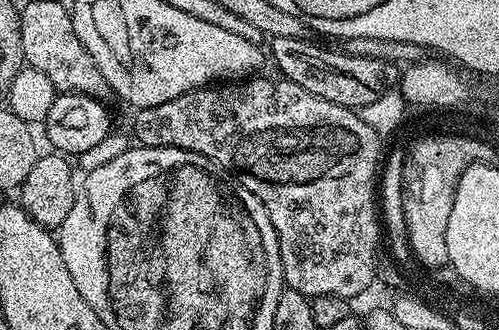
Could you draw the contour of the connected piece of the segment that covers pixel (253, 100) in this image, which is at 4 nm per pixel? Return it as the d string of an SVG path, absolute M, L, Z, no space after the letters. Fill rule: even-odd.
M248 78L243 82L224 82L219 86L196 88L193 92L178 94L178 98L170 98L170 102L162 102L162 106L139 109L132 120L132 128L136 131L135 143L145 148L181 148L204 156L231 172L239 184L246 186L250 194L260 199L276 231L284 282L287 287L298 290L309 298L322 294L334 294L345 298L360 296L371 286L376 274L378 276L376 252L378 252L379 245L375 237L377 228L381 226L378 219L378 173L382 168L382 154L380 158L382 140L376 136L374 130L370 130L370 126L366 126L366 122L362 122L362 118L353 109L343 108L334 102L326 102L326 98L318 98L310 94L310 90L302 90L302 86L283 78L260 79Z

